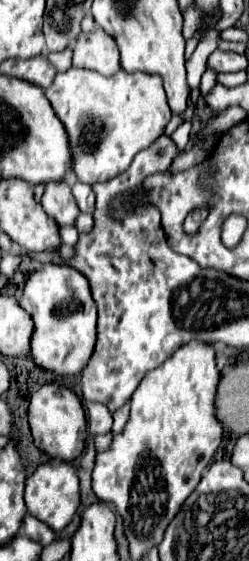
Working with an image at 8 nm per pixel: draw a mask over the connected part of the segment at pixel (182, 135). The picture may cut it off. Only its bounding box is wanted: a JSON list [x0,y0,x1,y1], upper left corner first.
[172,120,192,148]

